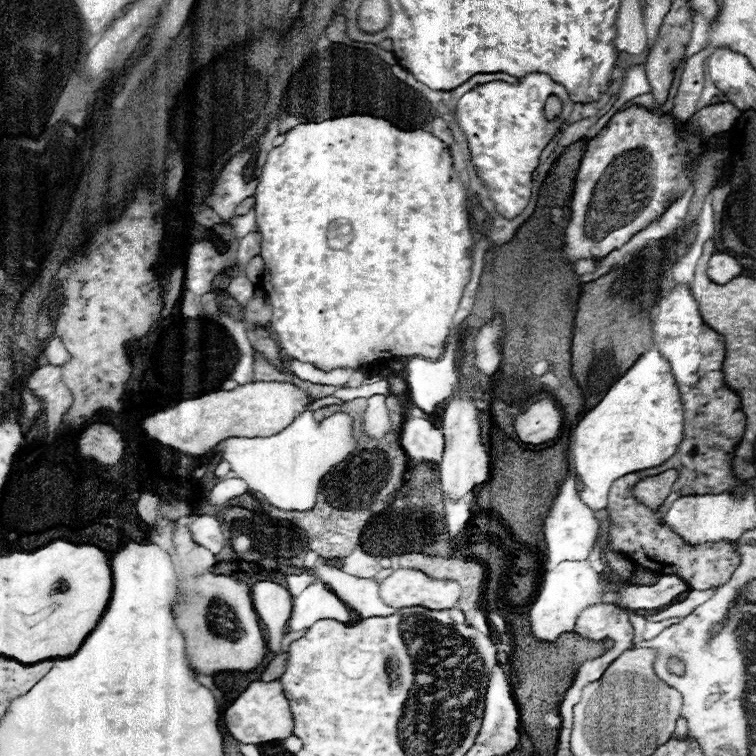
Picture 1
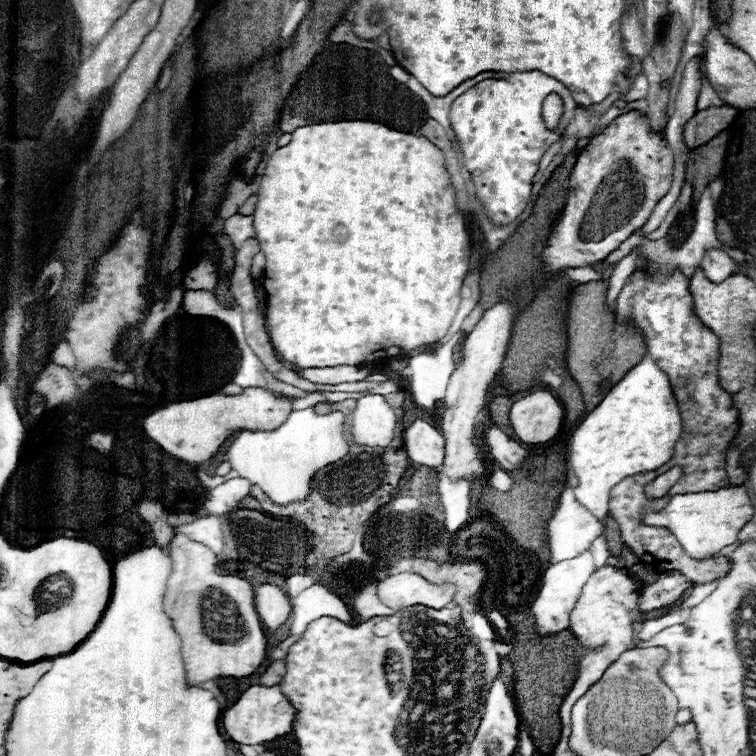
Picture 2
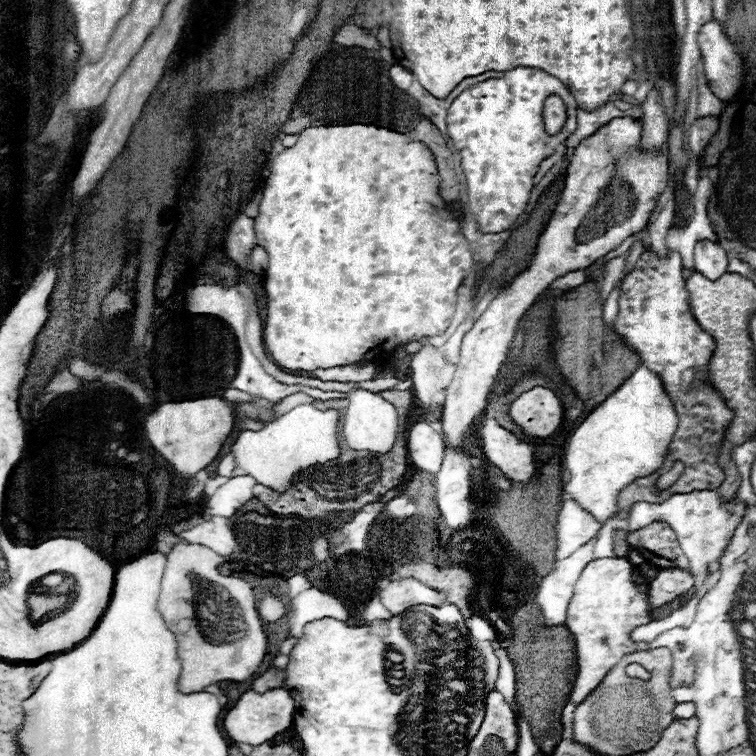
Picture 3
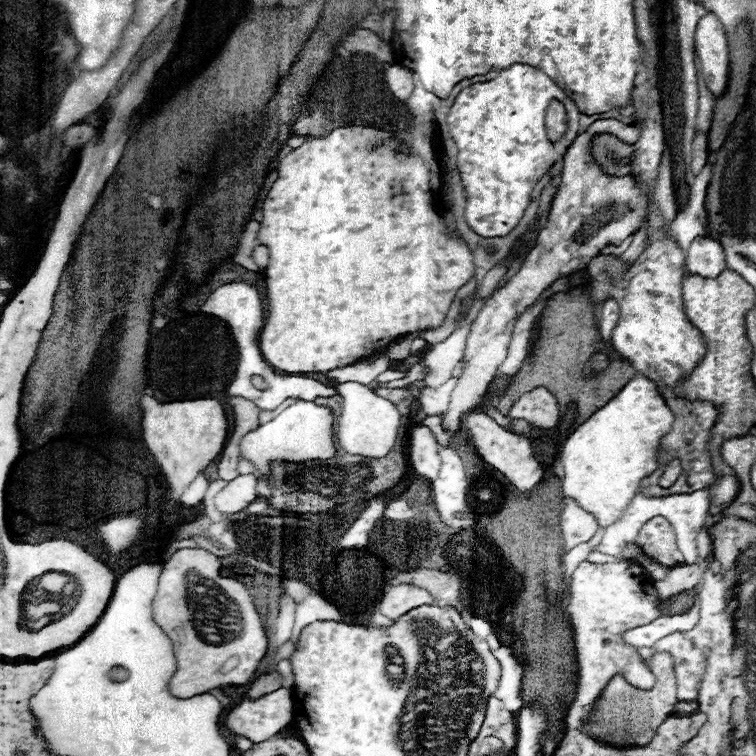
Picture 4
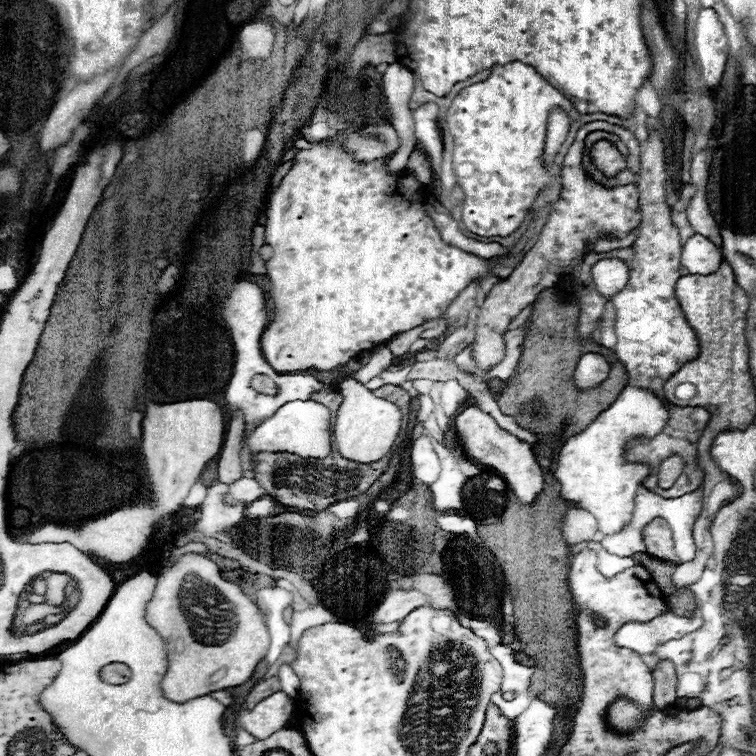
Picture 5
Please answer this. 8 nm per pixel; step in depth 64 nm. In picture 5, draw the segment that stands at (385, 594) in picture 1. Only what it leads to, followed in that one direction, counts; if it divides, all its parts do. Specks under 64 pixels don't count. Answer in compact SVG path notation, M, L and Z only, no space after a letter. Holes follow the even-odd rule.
M392 590L382 600L380 608L374 612L374 624L388 624L388 622L402 622L414 608L424 606L426 600L420 592L410 590Z

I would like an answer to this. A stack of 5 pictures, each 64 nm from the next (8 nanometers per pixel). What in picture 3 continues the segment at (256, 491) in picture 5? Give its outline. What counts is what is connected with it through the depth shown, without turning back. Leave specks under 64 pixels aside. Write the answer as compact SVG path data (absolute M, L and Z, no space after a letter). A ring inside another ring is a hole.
M234 476L224 486L220 486L214 496L206 502L206 512L210 516L234 516L248 500L254 498L252 488L256 480L252 476Z

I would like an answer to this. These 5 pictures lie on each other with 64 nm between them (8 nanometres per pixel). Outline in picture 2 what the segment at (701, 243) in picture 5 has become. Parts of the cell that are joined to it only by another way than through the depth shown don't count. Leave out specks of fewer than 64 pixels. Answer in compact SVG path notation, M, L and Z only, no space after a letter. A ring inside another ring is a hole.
M712 248L708 250L702 260L700 260L700 268L704 270L706 278L712 282L722 282L724 278L734 274L734 260L720 248Z

